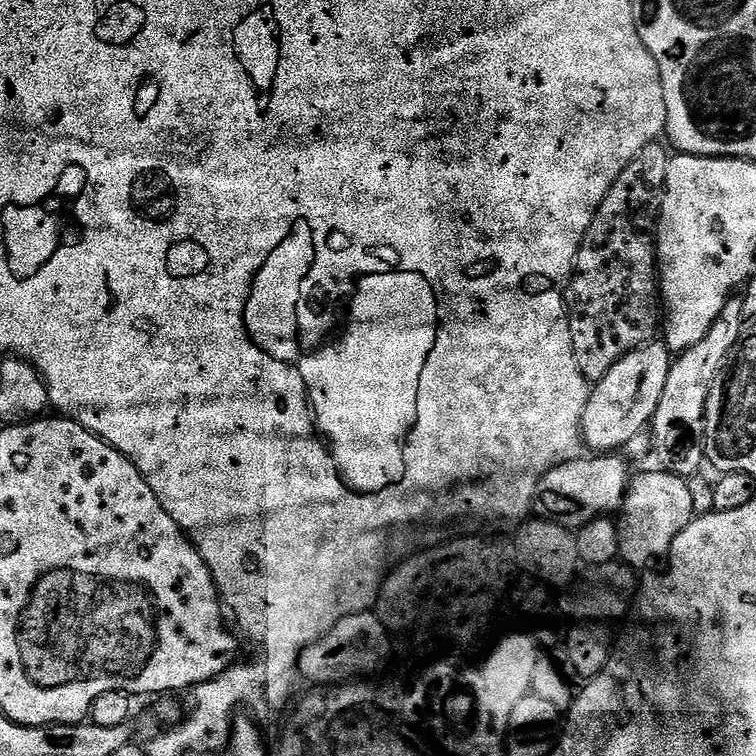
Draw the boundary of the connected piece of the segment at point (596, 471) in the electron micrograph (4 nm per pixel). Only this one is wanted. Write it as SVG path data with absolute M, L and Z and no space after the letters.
M620 454L586 456L557 464L540 479L531 506L537 517L565 526L579 526L597 520L599 516L608 516L612 511L615 513L623 505L630 479L630 471L624 465L625 457Z

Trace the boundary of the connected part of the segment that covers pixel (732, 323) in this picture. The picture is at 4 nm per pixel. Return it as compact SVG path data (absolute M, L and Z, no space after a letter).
M730 299L726 306L722 306L722 314L718 314L714 326L710 326L708 333L697 344L691 344L687 350L673 359L670 374L666 378L666 390L662 390L658 410L652 416L650 435L654 441L655 451L668 455L668 460L672 463L669 464L671 471L677 474L699 473L700 463L705 463L704 415L708 388L724 367L728 353L740 343L745 328L743 299Z

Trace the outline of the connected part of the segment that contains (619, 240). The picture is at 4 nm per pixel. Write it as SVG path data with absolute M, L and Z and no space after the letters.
M660 142L648 144L637 154L630 166L618 174L614 186L610 186L604 201L596 207L590 230L586 230L586 238L576 255L572 278L564 289L564 307L568 310L570 338L574 342L578 370L582 370L590 382L601 380L627 352L649 343L661 327L662 297L656 263L656 226L669 159L669 149Z

